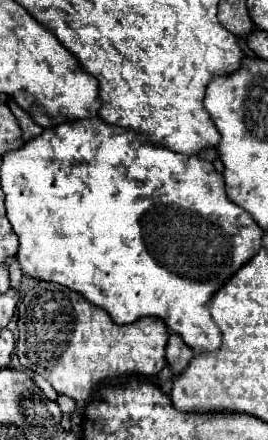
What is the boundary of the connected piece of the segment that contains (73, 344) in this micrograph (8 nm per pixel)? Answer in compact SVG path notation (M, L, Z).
M37 281L17 305L17 357L25 369L43 375L57 393L73 397L79 407L89 403L99 383L127 373L157 375L165 361L169 329L161 319L141 317L129 325L117 325L109 313L81 297L77 291L51 281Z

